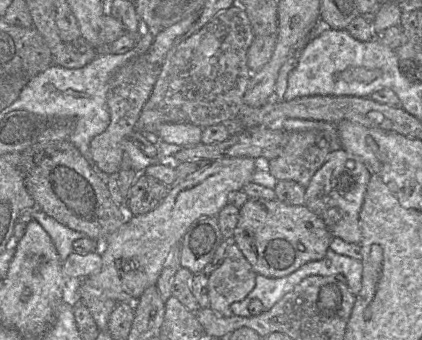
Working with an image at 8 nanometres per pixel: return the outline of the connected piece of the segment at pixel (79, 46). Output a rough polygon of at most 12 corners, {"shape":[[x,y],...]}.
{"shape":[[80,37],[51,50],[54,65],[78,69],[98,50]]}

